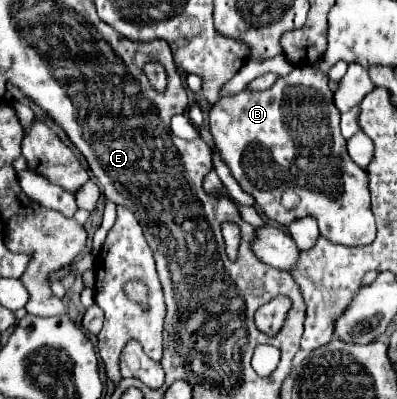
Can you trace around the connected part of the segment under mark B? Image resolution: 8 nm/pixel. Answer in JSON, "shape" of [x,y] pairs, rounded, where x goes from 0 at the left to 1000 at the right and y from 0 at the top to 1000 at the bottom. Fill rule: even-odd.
{"shape":[[[746,165],[725,190],[705,190],[695,211],[665,231],[610,226],[594,241],[554,246],[529,276],[529,336],[579,436],[680,551],[725,566],[766,541],[791,541],[806,586],[866,617],[917,617],[947,596],[927,441],[872,381],[872,351],[856,336],[856,281],[836,256],[826,195],[786,175],[786,165]]]}

